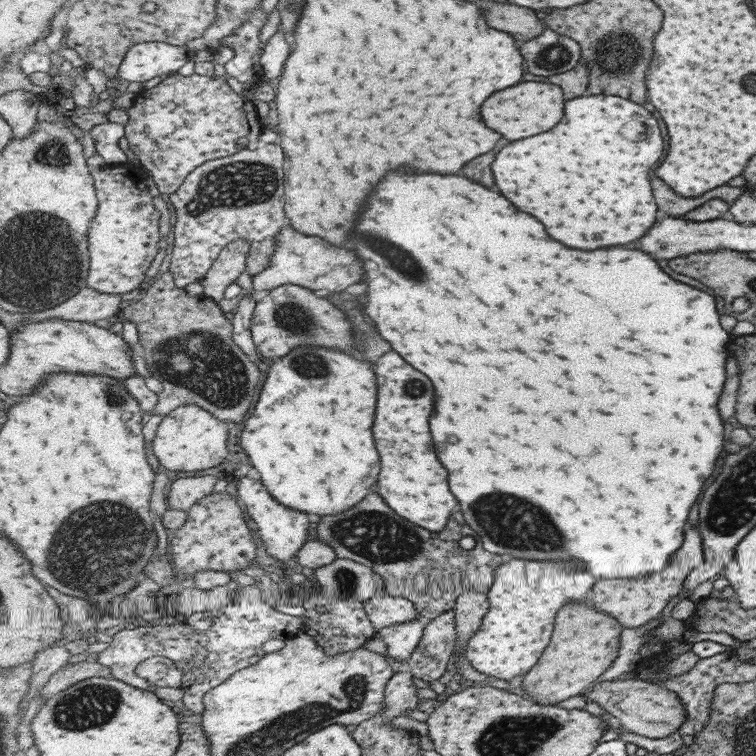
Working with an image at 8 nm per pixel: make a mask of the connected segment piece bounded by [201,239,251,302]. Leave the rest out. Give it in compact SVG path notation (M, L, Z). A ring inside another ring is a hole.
M246 239L226 246L205 278L201 280L201 283L205 286L204 296L217 302L223 300L229 284L237 282L237 278L243 274L243 270L247 270L250 252L251 243Z

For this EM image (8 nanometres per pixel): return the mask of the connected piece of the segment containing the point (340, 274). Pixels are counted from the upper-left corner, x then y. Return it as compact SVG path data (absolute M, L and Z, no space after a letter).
M288 225L283 228L283 232L277 240L275 254L271 256L271 266L267 270L263 270L261 274L252 277L251 283L252 289L258 293L269 292L288 284L301 285L313 290L325 288L329 292L341 292L363 280L365 280L365 264L357 256L357 252L337 248L319 236L299 234L297 230L289 228Z

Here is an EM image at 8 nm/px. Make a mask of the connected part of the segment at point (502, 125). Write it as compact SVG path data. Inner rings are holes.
M521 82L511 90L501 90L499 94L495 94L495 98L487 100L487 106L483 106L483 118L487 118L487 126L499 130L509 140L523 140L547 132L555 128L559 120L563 120L563 114L565 114L563 88L543 82ZM507 120L521 120L521 122L507 122ZM525 120L537 120L537 122L525 122Z

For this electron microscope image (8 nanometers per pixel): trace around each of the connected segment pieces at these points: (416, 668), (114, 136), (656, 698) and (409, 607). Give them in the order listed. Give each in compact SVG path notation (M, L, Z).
M451 610L426 621L423 638L409 660L415 678L435 682L445 674L457 644L455 613Z
M107 122L95 126L89 137L95 141L97 154L104 158L108 166L129 162L129 158L119 149L119 140L126 137L126 125Z
M637 678L600 680L582 694L587 702L599 703L611 716L619 719L623 729L647 738L665 738L677 732L686 722L683 703L679 701L675 691L667 690L651 681Z
M375 596L365 602L364 610L377 629L423 619L415 604L410 599L402 597Z

